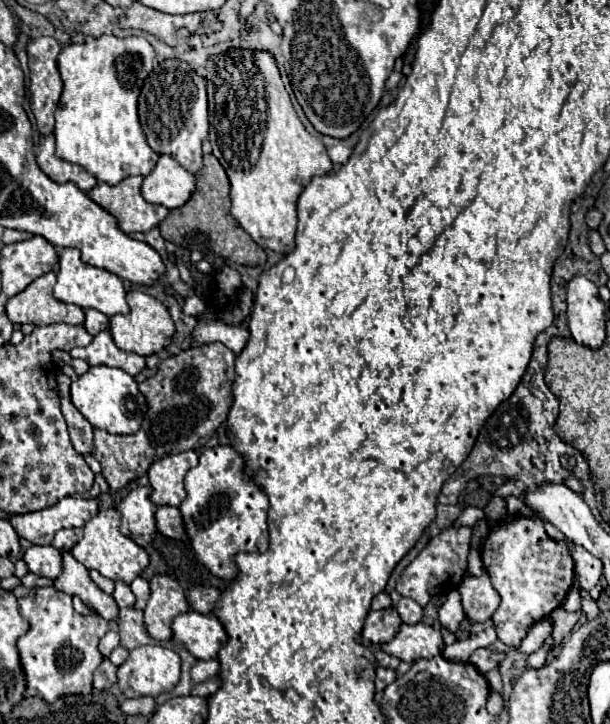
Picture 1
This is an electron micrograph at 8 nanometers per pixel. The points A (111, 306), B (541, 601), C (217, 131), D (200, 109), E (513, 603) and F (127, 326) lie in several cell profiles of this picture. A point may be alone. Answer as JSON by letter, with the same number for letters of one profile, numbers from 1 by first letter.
{"A":1,"B":2,"C":3,"D":4,"E":2,"F":5}

